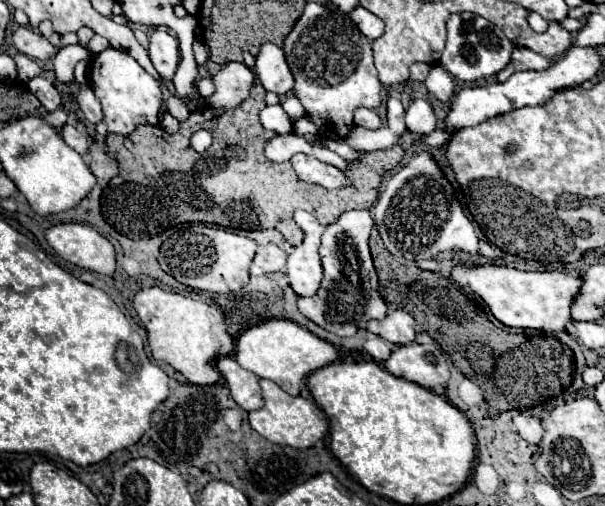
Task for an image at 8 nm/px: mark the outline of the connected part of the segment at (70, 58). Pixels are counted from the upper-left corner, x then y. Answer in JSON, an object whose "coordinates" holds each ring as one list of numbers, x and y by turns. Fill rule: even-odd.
{"coordinates":[[79,43,77,45,65,45,57,51,55,59,53,59,53,65,55,65,55,77,63,83,71,83,73,81,73,67,79,63,79,61,87,61,91,55,85,47,81,47]]}

